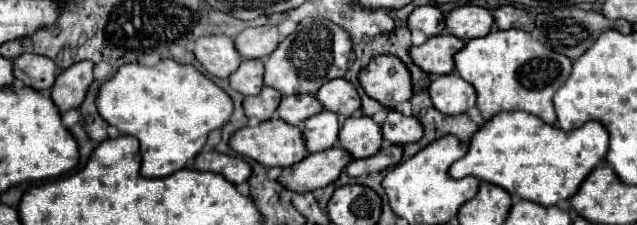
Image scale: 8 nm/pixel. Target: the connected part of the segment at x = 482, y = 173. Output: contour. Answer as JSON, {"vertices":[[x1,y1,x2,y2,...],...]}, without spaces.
{"vertices":[[506,112,484,122,468,144,464,158,450,166,452,178,476,176,482,182,508,190,514,198,554,206,570,200,588,174,606,160,610,136,602,122,590,120,570,132,550,126,526,112]]}

